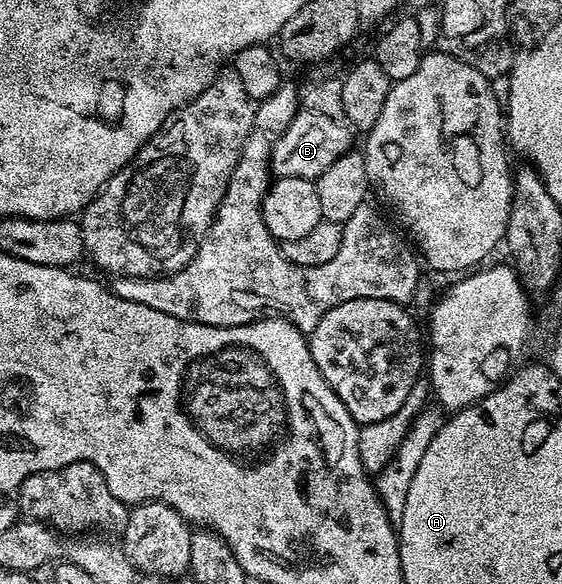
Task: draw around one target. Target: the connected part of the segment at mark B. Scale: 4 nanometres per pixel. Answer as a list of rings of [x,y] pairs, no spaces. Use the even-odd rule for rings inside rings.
[[[301,109],[272,144],[269,170],[276,177],[316,180],[331,163],[351,150],[352,136],[353,130],[339,118]]]

